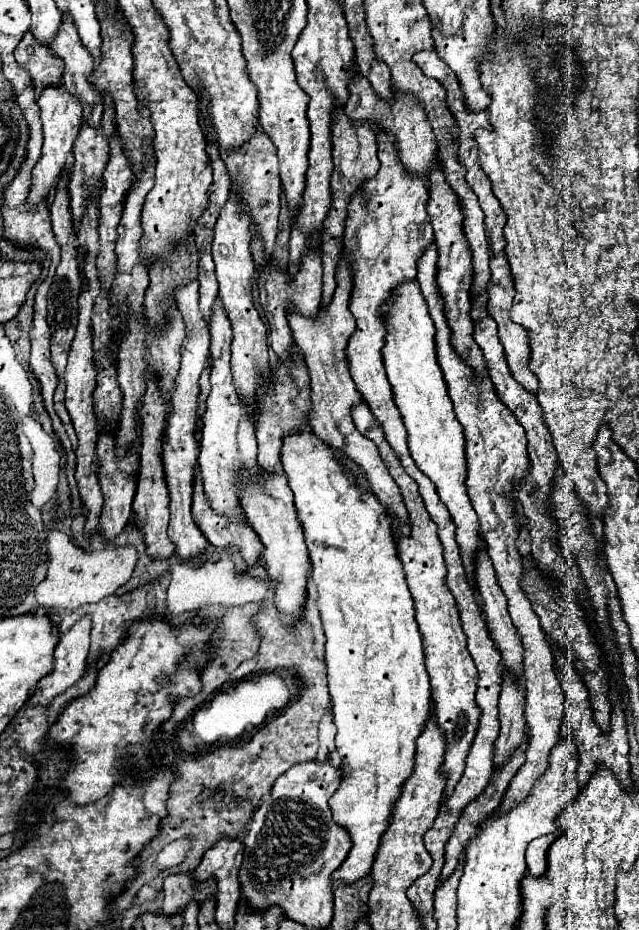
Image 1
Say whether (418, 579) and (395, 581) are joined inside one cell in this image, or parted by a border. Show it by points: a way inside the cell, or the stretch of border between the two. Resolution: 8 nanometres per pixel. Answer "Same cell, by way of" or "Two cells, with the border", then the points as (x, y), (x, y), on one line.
Two cells, with the border (395, 537), (398, 556), (403, 564), (405, 577), (413, 598), (415, 621), (421, 634), (425, 659)

